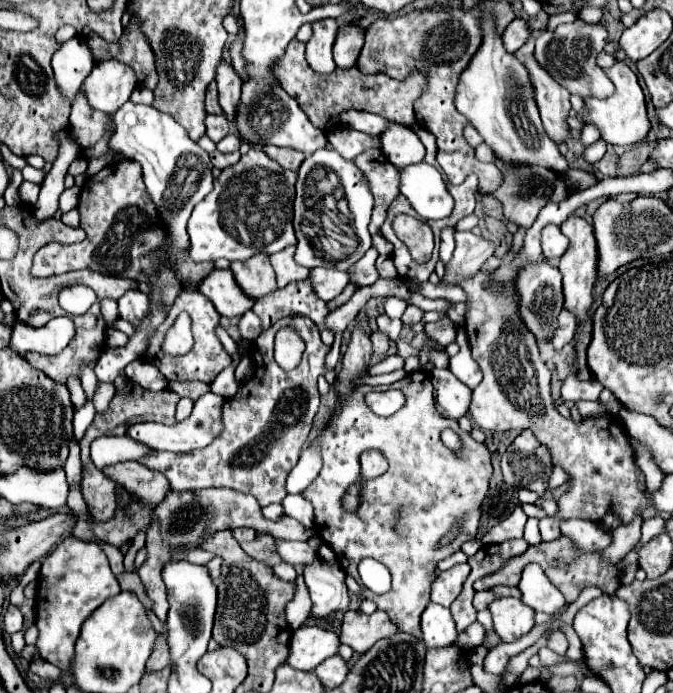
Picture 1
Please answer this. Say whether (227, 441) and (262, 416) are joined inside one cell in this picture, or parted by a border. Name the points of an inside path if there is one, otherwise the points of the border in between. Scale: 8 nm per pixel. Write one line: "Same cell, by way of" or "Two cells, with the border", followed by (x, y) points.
Same cell, by way of (247, 437)

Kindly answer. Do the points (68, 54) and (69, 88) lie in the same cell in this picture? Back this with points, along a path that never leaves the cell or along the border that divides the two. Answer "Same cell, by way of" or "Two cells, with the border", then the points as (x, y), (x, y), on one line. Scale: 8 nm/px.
Same cell, by way of (68, 71)

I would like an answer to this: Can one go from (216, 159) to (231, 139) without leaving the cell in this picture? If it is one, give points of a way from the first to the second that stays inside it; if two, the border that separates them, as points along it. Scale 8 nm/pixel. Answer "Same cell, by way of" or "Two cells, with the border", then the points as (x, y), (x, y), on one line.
Two cells, with the border (216, 150), (219, 150), (221, 153), (224, 154), (231, 154), (239, 150)

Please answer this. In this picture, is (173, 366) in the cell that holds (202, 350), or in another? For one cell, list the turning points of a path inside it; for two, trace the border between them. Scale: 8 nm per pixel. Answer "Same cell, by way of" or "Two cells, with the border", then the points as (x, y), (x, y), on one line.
Same cell, by way of (188, 363)

